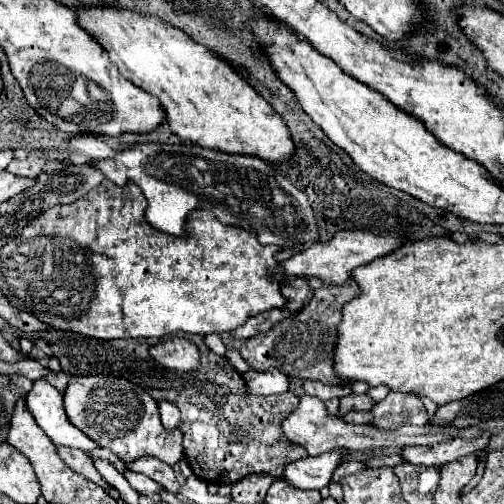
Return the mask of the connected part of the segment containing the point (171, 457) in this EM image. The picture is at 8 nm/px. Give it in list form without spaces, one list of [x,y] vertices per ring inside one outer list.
[[[70,376],[64,392],[68,420],[102,448],[110,448],[124,462],[154,456],[170,466],[182,458],[182,432],[166,430],[158,418],[158,402],[140,386],[114,376]]]

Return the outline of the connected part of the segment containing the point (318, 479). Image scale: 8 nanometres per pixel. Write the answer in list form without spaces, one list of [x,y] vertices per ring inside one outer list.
[[[340,450],[326,452],[316,458],[302,458],[302,460],[290,462],[290,466],[286,466],[282,480],[300,490],[320,490],[330,482],[332,474],[340,462],[342,462]]]

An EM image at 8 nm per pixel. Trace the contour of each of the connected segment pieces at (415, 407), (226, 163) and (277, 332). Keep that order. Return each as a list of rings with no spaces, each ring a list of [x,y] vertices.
[[[390,392],[382,402],[378,402],[372,408],[372,414],[374,414],[374,420],[370,424],[384,430],[390,430],[390,428],[394,430],[406,424],[414,424],[414,426],[428,424],[428,412],[422,400],[416,396],[398,394],[398,392]]]
[[[148,142],[148,144],[132,144],[130,148],[120,150],[112,158],[96,160],[90,164],[98,166],[102,170],[102,174],[118,186],[136,184],[148,200],[146,220],[150,222],[150,226],[154,226],[156,230],[166,232],[166,234],[186,236],[186,230],[184,230],[186,216],[192,210],[204,208],[204,210],[210,210],[226,226],[236,226],[236,228],[244,228],[244,230],[252,228],[260,244],[274,244],[280,248],[296,248],[296,246],[310,246],[320,240],[318,222],[312,216],[310,202],[308,202],[306,194],[302,194],[288,178],[280,176],[270,164],[266,164],[264,160],[254,158],[254,156],[232,156],[232,154],[208,150],[208,148],[202,148],[196,144]]]
[[[316,278],[310,280],[310,286],[314,290],[314,296],[308,304],[302,306],[300,312],[284,318],[282,322],[276,322],[268,332],[262,332],[262,334],[248,338],[242,344],[240,354],[254,370],[278,368],[290,378],[320,380],[324,384],[336,384],[338,378],[332,370],[332,350],[334,350],[334,342],[336,342],[336,324],[342,318],[344,302],[358,296],[360,288],[352,280],[342,286],[328,286]]]

